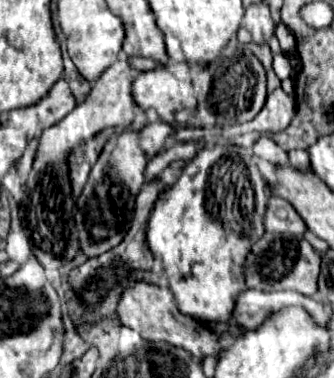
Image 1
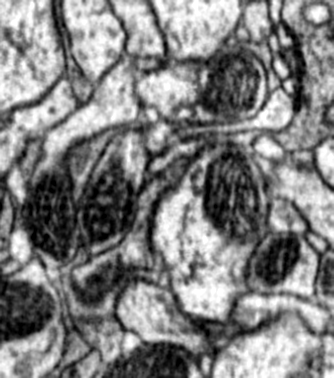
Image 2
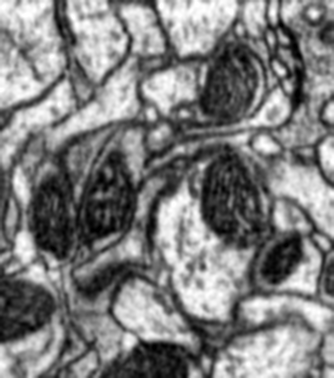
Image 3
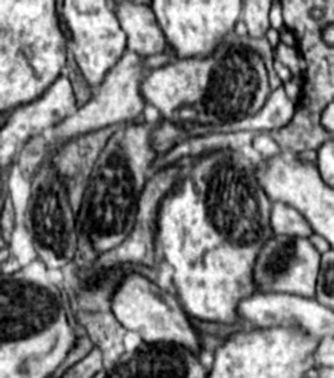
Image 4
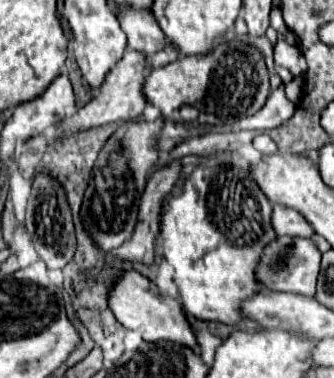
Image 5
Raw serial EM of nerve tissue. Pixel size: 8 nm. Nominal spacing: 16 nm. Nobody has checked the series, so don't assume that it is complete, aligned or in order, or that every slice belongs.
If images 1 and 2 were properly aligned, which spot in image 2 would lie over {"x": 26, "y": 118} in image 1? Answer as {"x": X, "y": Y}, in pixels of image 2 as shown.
{"x": 28, "y": 118}

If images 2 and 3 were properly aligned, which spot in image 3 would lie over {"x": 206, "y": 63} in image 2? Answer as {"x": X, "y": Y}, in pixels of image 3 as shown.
{"x": 205, "y": 62}

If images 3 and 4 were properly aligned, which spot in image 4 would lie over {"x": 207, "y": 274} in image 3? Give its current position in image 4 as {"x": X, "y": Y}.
{"x": 208, "y": 272}

